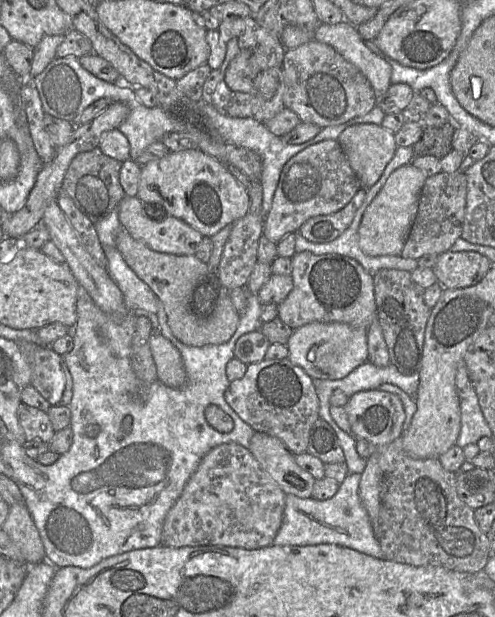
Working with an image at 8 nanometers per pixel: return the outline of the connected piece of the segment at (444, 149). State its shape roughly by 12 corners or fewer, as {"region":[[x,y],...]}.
{"region":[[459,126],[424,127],[412,146],[415,157],[444,158]]}

